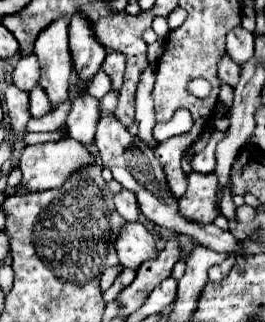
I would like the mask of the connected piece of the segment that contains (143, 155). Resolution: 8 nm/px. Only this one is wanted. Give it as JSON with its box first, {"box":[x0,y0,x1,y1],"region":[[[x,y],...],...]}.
{"box":[95,114,241,256],"region":[[[101,114],[101,120],[99,120],[99,126],[97,126],[97,136],[95,136],[95,144],[97,144],[97,150],[99,150],[99,156],[101,156],[101,164],[103,168],[111,170],[113,178],[127,190],[131,190],[137,198],[137,204],[139,204],[139,210],[141,214],[145,214],[147,220],[155,222],[157,226],[163,226],[171,232],[177,232],[177,234],[183,234],[183,236],[189,236],[193,238],[197,244],[201,246],[209,246],[209,250],[215,250],[215,252],[223,252],[223,254],[231,254],[231,256],[237,256],[241,254],[241,242],[233,238],[231,232],[227,230],[221,230],[217,228],[215,224],[197,224],[197,222],[189,222],[185,216],[179,214],[179,206],[177,206],[177,198],[171,194],[169,190],[169,184],[167,184],[167,178],[165,178],[165,170],[163,166],[159,164],[159,160],[155,158],[153,150],[149,146],[145,146],[145,142],[141,142],[137,136],[131,136],[127,132],[127,128],[117,122],[115,116],[103,116]]]}

